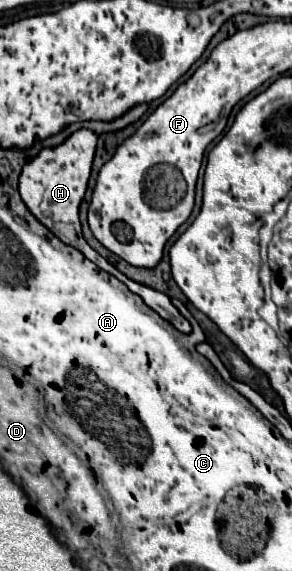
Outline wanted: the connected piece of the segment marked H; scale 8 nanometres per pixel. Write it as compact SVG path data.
M83 127L83 129L75 131L73 135L69 135L61 145L41 149L41 153L23 167L23 173L19 177L19 193L21 193L21 199L25 201L25 205L29 207L29 211L45 227L49 227L63 243L73 245L75 249L83 251L85 257L93 259L93 263L97 263L103 271L107 271L107 273L115 275L119 281L123 281L129 287L129 291L137 293L153 311L157 311L163 319L167 319L171 325L175 325L175 329L179 329L181 333L188 334L192 331L191 324L171 305L171 301L169 301L169 297L165 293L155 291L153 287L147 287L143 283L137 283L137 281L129 279L117 267L113 267L105 257L101 257L99 253L95 253L85 243L85 239L81 237L79 205L81 205L81 201L85 197L87 183L89 183L89 177L91 177L91 165L93 165L93 157L95 157L95 151L97 151L97 139L99 139L99 135L95 131Z

